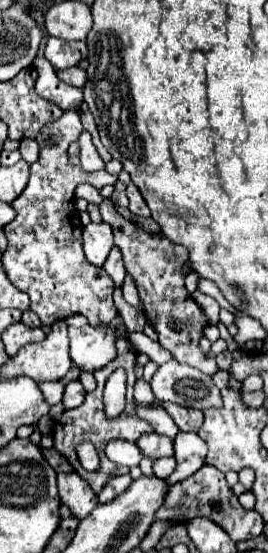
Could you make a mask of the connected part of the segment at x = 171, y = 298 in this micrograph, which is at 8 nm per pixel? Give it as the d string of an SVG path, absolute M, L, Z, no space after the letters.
M110 201L100 203L100 213L114 231L114 245L122 251L126 275L130 275L136 283L140 301L144 303L144 315L158 333L160 345L172 351L176 361L192 365L206 375L214 375L218 371L214 353L204 353L198 347L198 341L204 335L204 327L208 327L210 319L184 287L184 277L192 271L188 251L182 245L168 241L162 233L148 233L142 227L126 221L118 215L114 203Z

